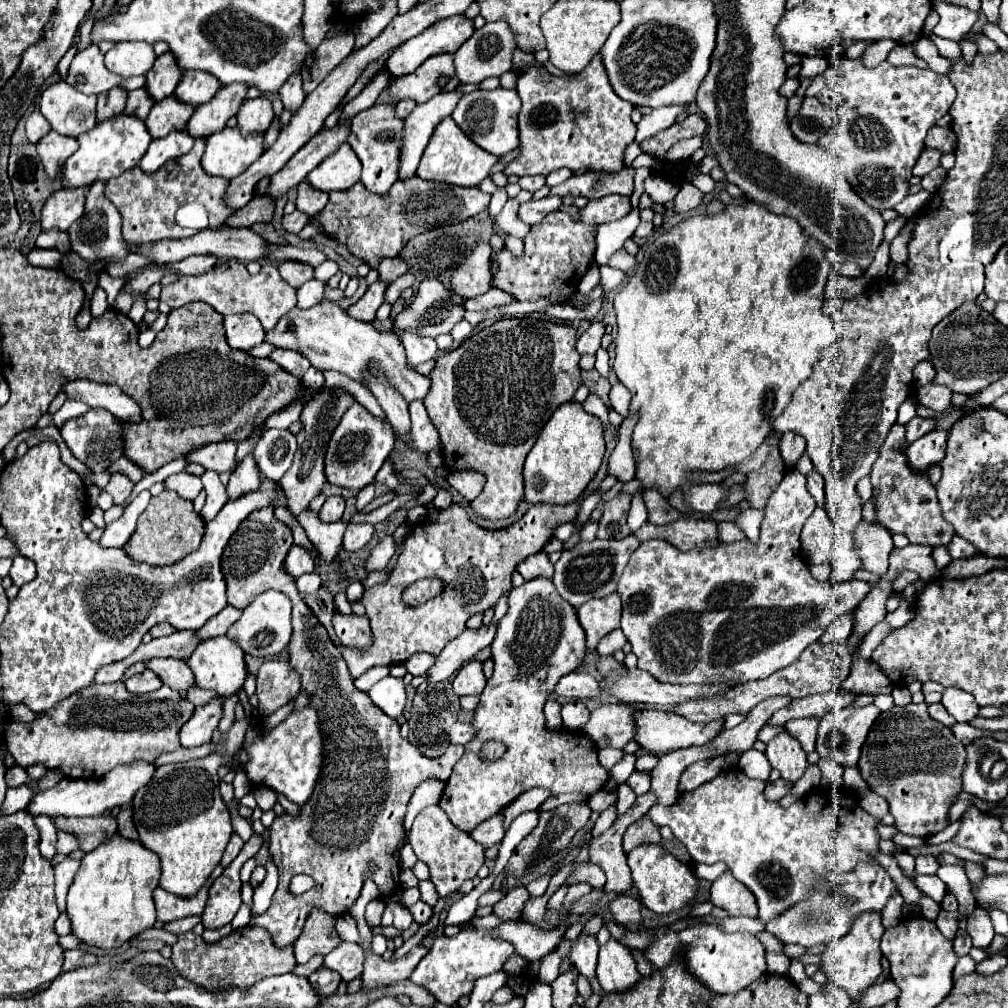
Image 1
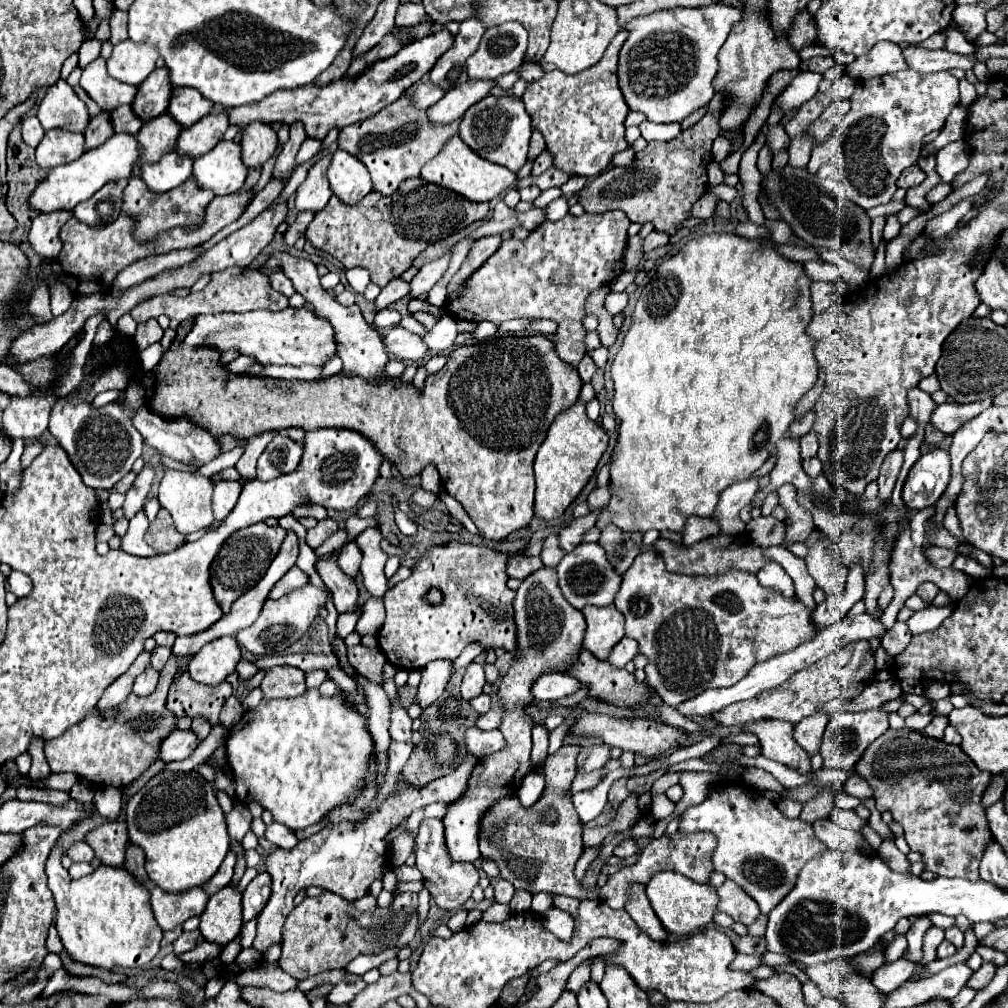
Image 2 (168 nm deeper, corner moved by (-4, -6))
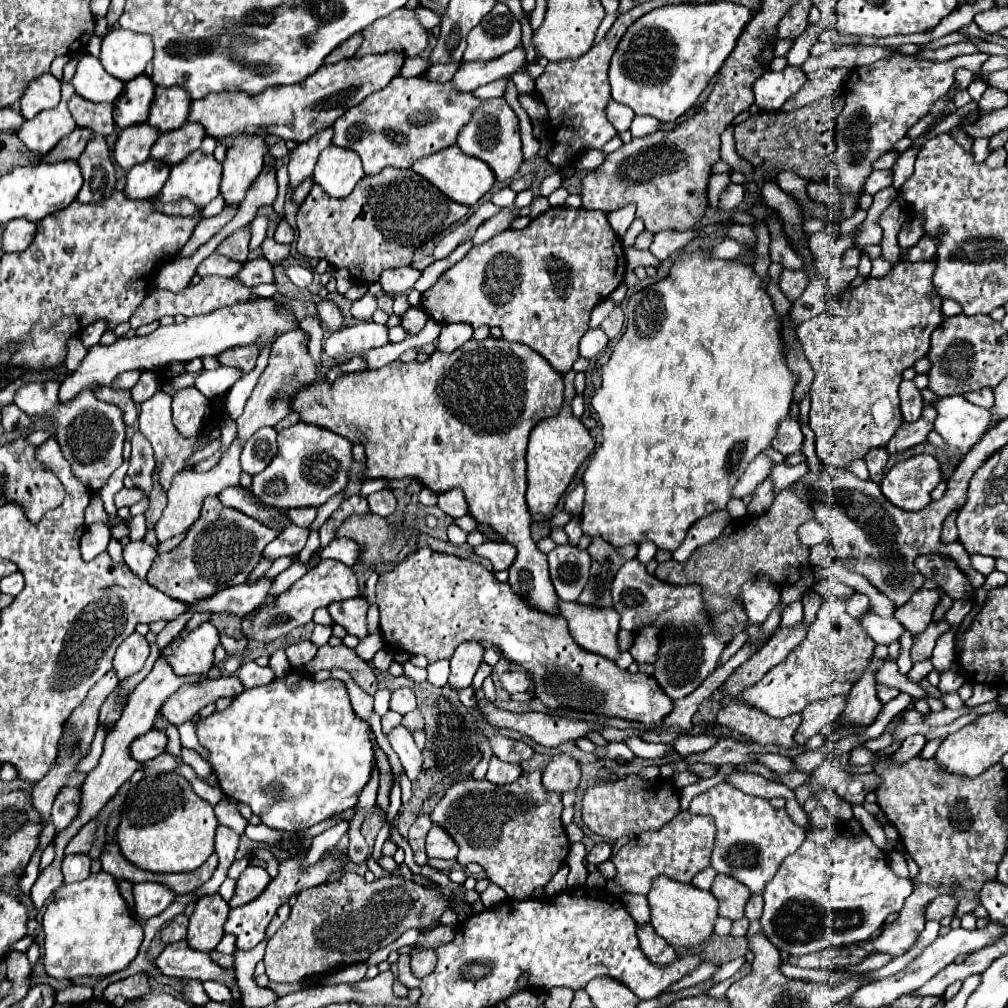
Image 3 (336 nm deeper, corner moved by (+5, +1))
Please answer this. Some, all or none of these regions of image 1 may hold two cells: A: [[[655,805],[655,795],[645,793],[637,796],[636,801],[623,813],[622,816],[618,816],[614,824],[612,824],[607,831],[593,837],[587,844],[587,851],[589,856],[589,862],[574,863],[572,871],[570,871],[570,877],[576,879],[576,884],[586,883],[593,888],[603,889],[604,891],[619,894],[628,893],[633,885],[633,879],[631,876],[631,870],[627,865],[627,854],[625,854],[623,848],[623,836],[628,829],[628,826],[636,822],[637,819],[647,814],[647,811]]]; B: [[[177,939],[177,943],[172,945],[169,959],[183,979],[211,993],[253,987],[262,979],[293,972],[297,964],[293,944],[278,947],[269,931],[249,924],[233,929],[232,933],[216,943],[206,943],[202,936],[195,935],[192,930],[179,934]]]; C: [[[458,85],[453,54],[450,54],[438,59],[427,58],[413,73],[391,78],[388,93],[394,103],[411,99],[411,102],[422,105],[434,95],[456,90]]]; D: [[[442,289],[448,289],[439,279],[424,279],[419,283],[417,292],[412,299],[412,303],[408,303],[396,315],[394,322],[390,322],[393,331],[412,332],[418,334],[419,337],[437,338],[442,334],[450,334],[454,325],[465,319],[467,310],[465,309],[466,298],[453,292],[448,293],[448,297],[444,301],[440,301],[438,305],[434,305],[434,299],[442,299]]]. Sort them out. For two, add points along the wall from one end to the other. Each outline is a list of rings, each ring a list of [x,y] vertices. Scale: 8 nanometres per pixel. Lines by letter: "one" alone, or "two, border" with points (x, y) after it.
A: two, border (588, 862), (593, 862), (603, 872), (605, 877), (603, 888)
B: one
C: one
D: one

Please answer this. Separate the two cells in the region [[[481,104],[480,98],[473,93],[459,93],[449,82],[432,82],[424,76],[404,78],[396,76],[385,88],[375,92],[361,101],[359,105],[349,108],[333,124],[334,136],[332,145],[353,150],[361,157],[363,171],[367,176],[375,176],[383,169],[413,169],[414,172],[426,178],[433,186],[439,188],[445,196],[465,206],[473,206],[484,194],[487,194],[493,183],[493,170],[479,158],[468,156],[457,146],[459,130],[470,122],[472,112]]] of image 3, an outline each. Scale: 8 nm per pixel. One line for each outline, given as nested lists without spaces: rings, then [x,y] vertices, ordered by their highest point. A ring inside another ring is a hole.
[[[396,76],[385,88],[375,92],[361,101],[359,105],[349,108],[333,124],[334,136],[332,145],[353,150],[361,157],[363,171],[367,176],[375,176],[383,169],[412,169],[413,163],[419,158],[437,153],[456,143],[459,130],[470,122],[472,112],[481,104],[480,98],[473,93],[459,93],[449,82],[432,82],[424,76],[404,78]]]
[[[456,143],[437,153],[419,158],[413,163],[412,169],[431,182],[433,186],[439,188],[445,196],[469,207],[475,205],[484,194],[487,194],[496,181],[493,170],[486,165],[486,162],[474,156],[468,156]]]

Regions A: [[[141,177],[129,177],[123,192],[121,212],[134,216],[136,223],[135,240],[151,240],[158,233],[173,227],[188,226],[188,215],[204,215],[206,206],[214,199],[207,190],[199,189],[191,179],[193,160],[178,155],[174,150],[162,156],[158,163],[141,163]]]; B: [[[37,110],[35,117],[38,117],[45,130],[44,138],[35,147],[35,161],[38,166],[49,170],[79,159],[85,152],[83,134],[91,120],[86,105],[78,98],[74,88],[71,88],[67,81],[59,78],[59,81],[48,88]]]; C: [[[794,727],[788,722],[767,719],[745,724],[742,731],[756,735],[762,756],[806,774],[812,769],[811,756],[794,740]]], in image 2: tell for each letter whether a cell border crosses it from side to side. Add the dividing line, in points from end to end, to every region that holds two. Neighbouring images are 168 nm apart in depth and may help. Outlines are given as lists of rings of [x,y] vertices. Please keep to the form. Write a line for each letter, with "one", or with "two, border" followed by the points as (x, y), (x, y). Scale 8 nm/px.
A: two, border (140, 178), (152, 192), (168, 191), (188, 177), (190, 178)
B: two, border (45, 130), (62, 127), (83, 133)
C: one

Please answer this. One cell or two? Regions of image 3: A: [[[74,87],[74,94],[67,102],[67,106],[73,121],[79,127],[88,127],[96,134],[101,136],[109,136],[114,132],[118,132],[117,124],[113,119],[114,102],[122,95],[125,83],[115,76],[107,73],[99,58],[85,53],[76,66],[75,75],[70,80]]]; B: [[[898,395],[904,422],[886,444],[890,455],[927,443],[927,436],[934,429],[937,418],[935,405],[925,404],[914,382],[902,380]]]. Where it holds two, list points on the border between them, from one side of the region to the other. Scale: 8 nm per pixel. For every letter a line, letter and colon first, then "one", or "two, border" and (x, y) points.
A: two, border (74, 93), (78, 93), (90, 101), (113, 103)
B: two, border (926, 404), (916, 420), (904, 421)

